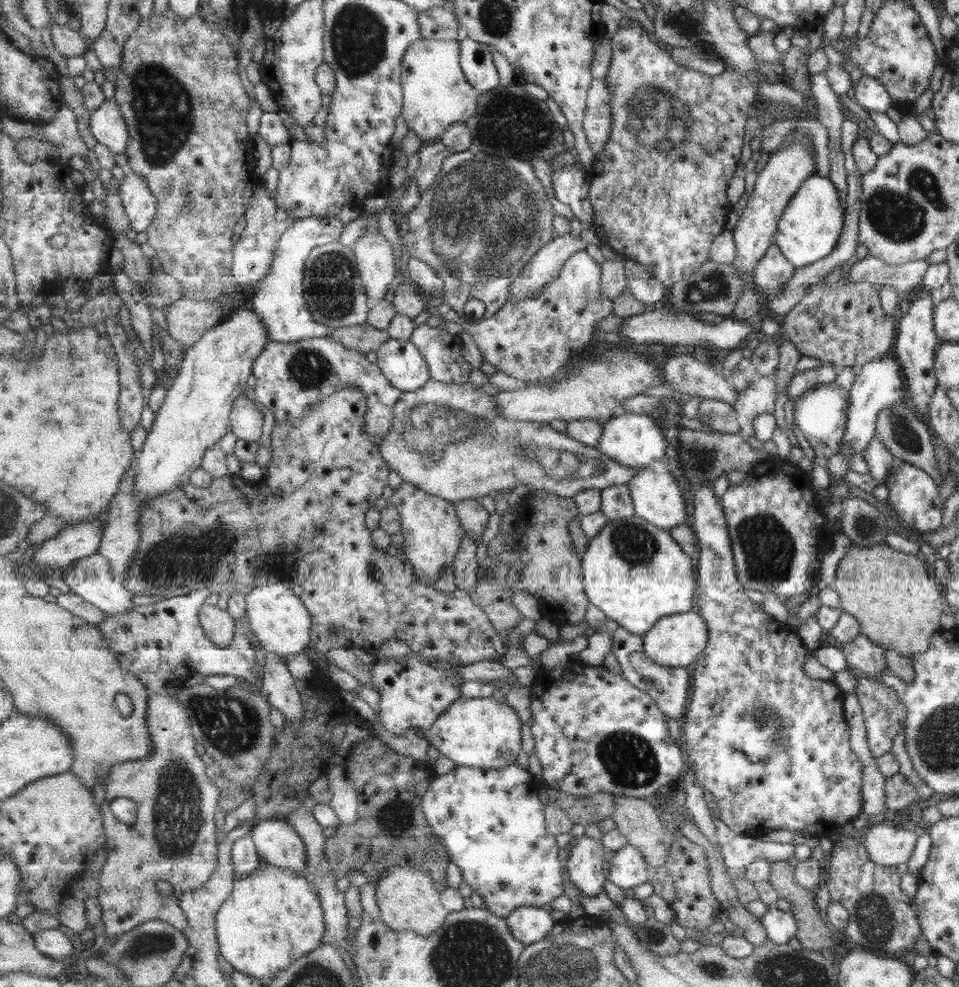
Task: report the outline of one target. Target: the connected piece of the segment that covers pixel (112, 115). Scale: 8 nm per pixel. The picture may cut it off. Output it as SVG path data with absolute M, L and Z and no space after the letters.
M107 99L91 115L90 128L98 142L115 154L124 154L130 134L128 123L116 99Z

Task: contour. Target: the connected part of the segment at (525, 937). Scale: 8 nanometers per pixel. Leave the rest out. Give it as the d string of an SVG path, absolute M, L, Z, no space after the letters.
M522 906L516 908L507 918L513 936L527 945L548 938L555 925L560 922L553 920L549 908Z

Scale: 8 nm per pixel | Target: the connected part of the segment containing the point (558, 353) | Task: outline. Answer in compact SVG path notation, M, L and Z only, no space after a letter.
M581 250L581 252L577 252L577 254L573 254L568 258L568 261L565 263L565 266L561 269L559 278L554 280L551 284L548 284L540 294L537 296L529 296L528 298L522 298L522 300L511 300L511 303L507 302L499 311L498 315L493 316L489 319L479 319L479 320L472 320L471 318L467 317L466 315L461 315L457 310L453 309L451 306L443 303L439 305L437 308L431 308L431 312L433 315L440 317L442 321L452 321L453 323L458 323L459 325L463 326L463 330L467 333L470 333L474 342L477 344L477 347L480 349L482 358L484 361L490 362L497 368L497 370L501 372L505 372L506 374L513 376L515 378L521 379L525 381L527 384L532 383L539 383L543 385L551 385L555 381L559 381L560 374L563 372L563 368L567 368L567 366L577 366L587 362L594 353L589 353L589 351L593 351L595 349L599 349L602 347L606 347L609 344L604 344L601 341L598 341L595 338L593 332L595 332L595 328L597 328L597 323L603 318L607 318L607 316L615 316L613 313L613 301L611 299L605 299L604 294L602 294L601 290L601 279L602 279L602 267L599 263L595 262L589 254L585 250Z

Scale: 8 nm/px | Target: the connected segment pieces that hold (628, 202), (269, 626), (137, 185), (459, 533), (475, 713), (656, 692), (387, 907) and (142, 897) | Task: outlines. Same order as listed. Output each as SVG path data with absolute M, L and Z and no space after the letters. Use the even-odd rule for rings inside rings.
M633 11L628 15L631 16L633 22L620 28L612 37L613 53L606 79L612 92L610 107L613 126L605 150L596 157L595 166L591 173L588 173L589 185L591 185L589 201L593 203L593 211L595 211L595 218L591 224L595 227L598 238L613 249L617 255L623 255L629 260L644 264L667 288L670 288L674 282L687 279L692 272L695 272L701 264L708 260L713 238L719 235L721 232L719 228L723 228L727 222L731 204L725 198L725 190L727 190L727 182L733 176L737 162L739 162L745 119L748 113L751 113L753 102L757 97L755 94L757 85L744 73L729 67L715 76L707 76L702 72L693 72L690 68L677 64L670 51L662 49L656 40L649 37L650 29L640 13Z
M283 584L259 586L247 596L246 607L250 630L267 652L287 656L304 652L310 647L311 615L297 593L293 594L293 589L285 588Z
M130 170L125 171L120 182L120 196L133 231L146 232L156 218L158 201L145 178Z
M403 482L393 492L388 504L393 505L401 515L404 542L401 549L414 568L415 574L425 584L436 583L448 566L456 561L457 554L467 531L461 524L456 503L433 496L410 482Z
M461 699L453 702L448 708L445 714L441 714L437 724L424 732L428 744L436 747L443 757L452 759L456 766L480 769L500 769L517 763L517 756L523 750L523 722L515 708L505 700Z
M621 626L615 629L612 639L614 640L612 653L620 664L622 678L629 680L636 688L647 692L667 718L675 719L683 724L689 702L689 668L672 668L655 663L645 653L643 635L633 634L632 631Z
M397 868L376 886L376 898L382 919L395 931L415 931L419 935L429 936L441 929L450 910L442 903L442 893L435 888L429 874L417 868Z
M151 693L147 714L149 734L154 742L154 751L147 758L128 760L112 768L112 776L107 780L104 804L101 814L107 840L105 844L106 863L100 880L102 891L97 899L102 906L104 937L118 937L133 931L136 926L152 920L165 920L177 931L188 929L188 915L181 908L182 894L199 890L216 872L218 865L217 810L221 802L221 791L206 770L205 761L197 755L196 738L192 722L185 707L174 696L165 693ZM116 797L125 797L136 803L136 821L132 826L119 822L109 809ZM164 880L172 885L172 893L163 895L157 890L157 882Z

